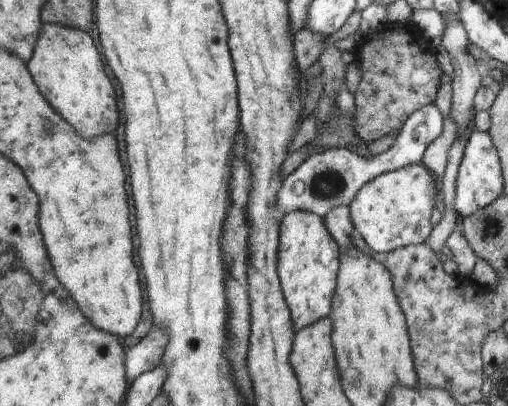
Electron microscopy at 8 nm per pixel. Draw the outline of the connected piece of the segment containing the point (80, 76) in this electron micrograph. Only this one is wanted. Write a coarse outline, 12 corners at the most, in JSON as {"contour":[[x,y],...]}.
{"contour":[[45,25],[33,63],[45,97],[87,139],[121,125],[91,33]]}

